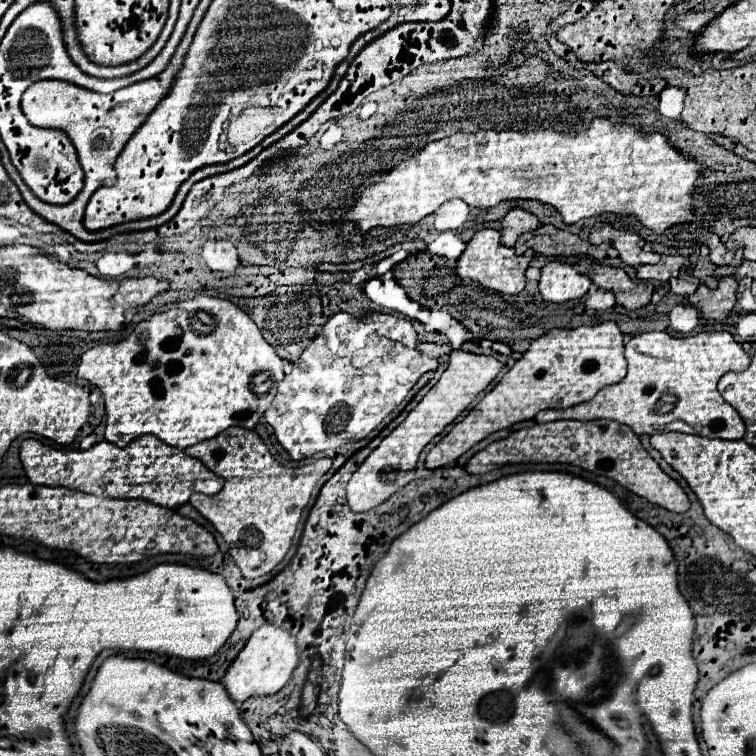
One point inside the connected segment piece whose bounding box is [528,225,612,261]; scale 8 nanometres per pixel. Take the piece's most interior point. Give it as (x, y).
(549, 241)

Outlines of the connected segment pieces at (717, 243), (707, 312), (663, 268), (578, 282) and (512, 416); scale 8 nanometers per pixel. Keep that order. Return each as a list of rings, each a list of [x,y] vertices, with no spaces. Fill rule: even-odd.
[[[710,233],[710,261],[716,265],[740,265],[742,263],[742,249],[728,251],[720,237]]]
[[[722,277],[718,283],[718,289],[708,289],[706,285],[700,285],[688,301],[700,309],[704,319],[726,319],[736,305],[736,287],[738,281],[734,277]]]
[[[662,255],[658,265],[642,265],[638,267],[638,277],[640,279],[658,279],[658,281],[668,281],[672,277],[678,277],[682,265],[686,263],[684,257],[668,257]]]
[[[550,261],[540,271],[538,289],[544,301],[564,303],[572,299],[580,299],[588,293],[590,277],[580,275],[572,265],[564,261]]]
[[[614,321],[578,329],[552,329],[548,335],[536,339],[500,383],[486,393],[486,397],[460,423],[456,423],[440,443],[432,447],[426,457],[426,467],[438,469],[452,465],[462,453],[486,439],[490,433],[508,429],[518,421],[534,419],[542,409],[568,409],[590,401],[606,385],[622,381],[624,375],[624,335]]]

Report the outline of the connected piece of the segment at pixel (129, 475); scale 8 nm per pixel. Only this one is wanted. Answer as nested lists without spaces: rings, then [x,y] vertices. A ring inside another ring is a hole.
[[[142,435],[124,449],[102,441],[86,451],[56,449],[38,439],[26,439],[20,445],[20,461],[34,485],[68,487],[98,497],[144,499],[168,509],[178,509],[196,491],[214,495],[224,487],[224,479],[212,473],[202,461],[188,457],[182,449],[162,443],[154,435]]]

